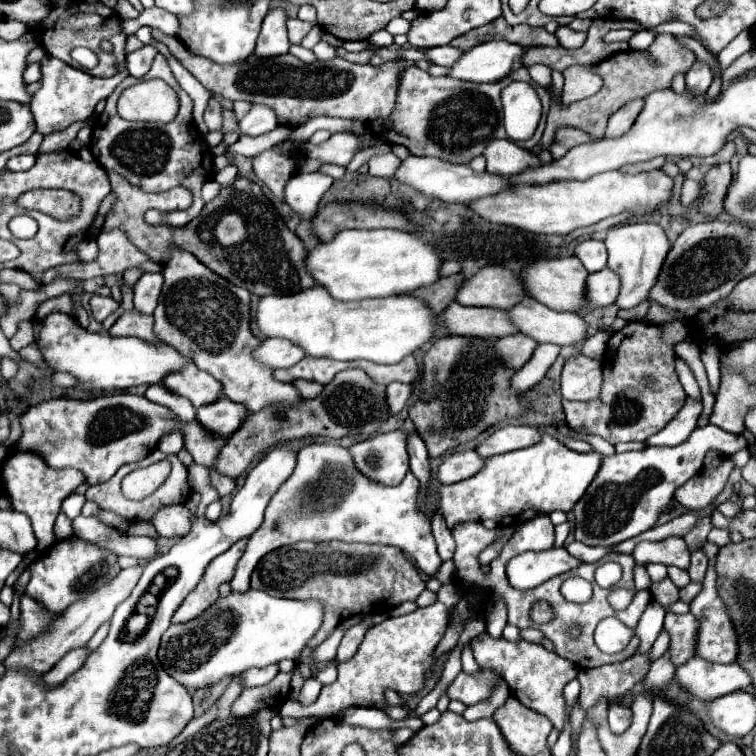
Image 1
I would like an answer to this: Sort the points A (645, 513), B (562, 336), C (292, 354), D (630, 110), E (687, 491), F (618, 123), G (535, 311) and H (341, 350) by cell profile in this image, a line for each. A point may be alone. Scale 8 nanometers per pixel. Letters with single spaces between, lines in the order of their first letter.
A
B G
C
D F
E
H

